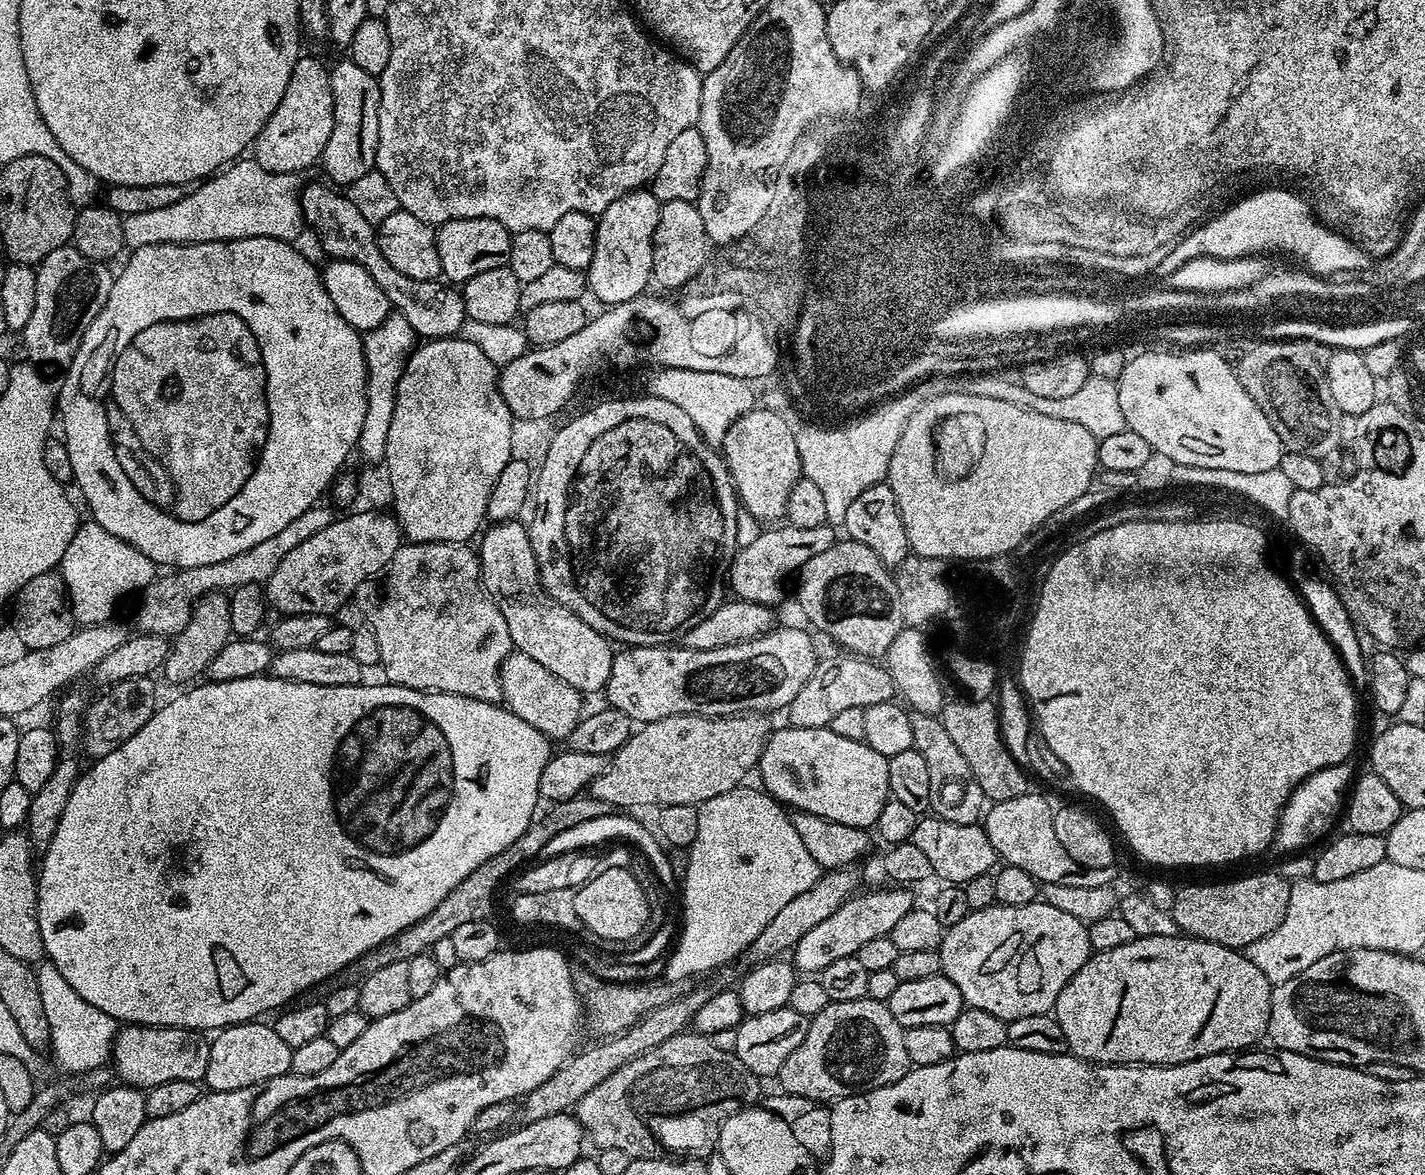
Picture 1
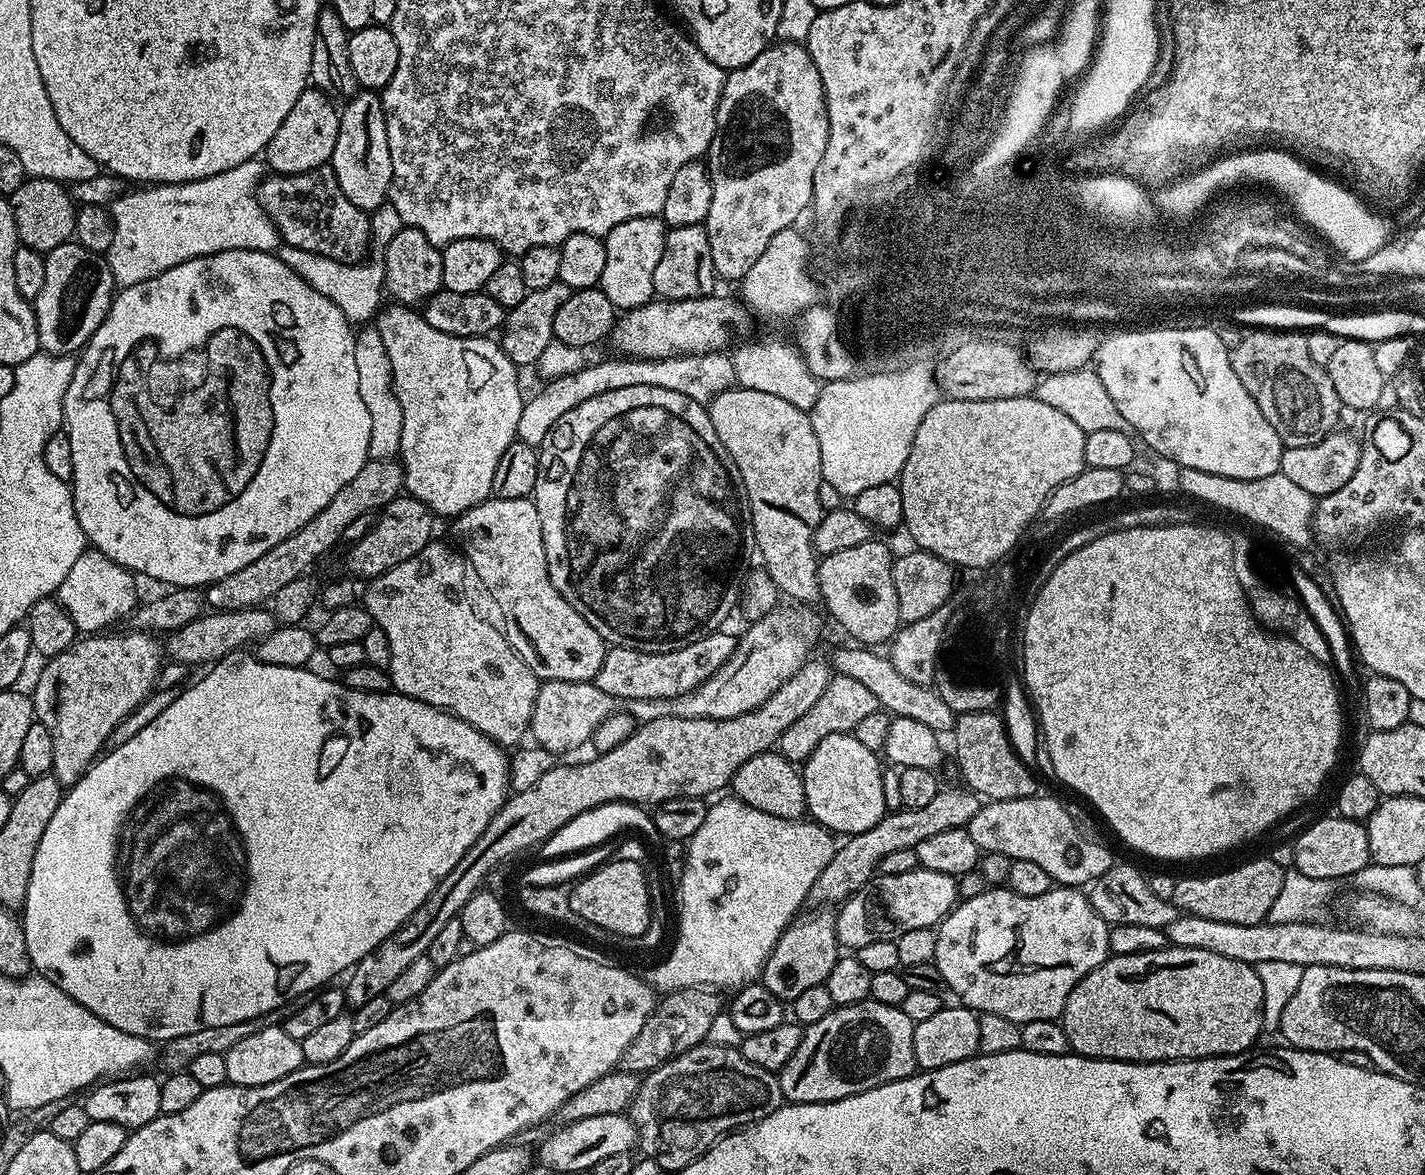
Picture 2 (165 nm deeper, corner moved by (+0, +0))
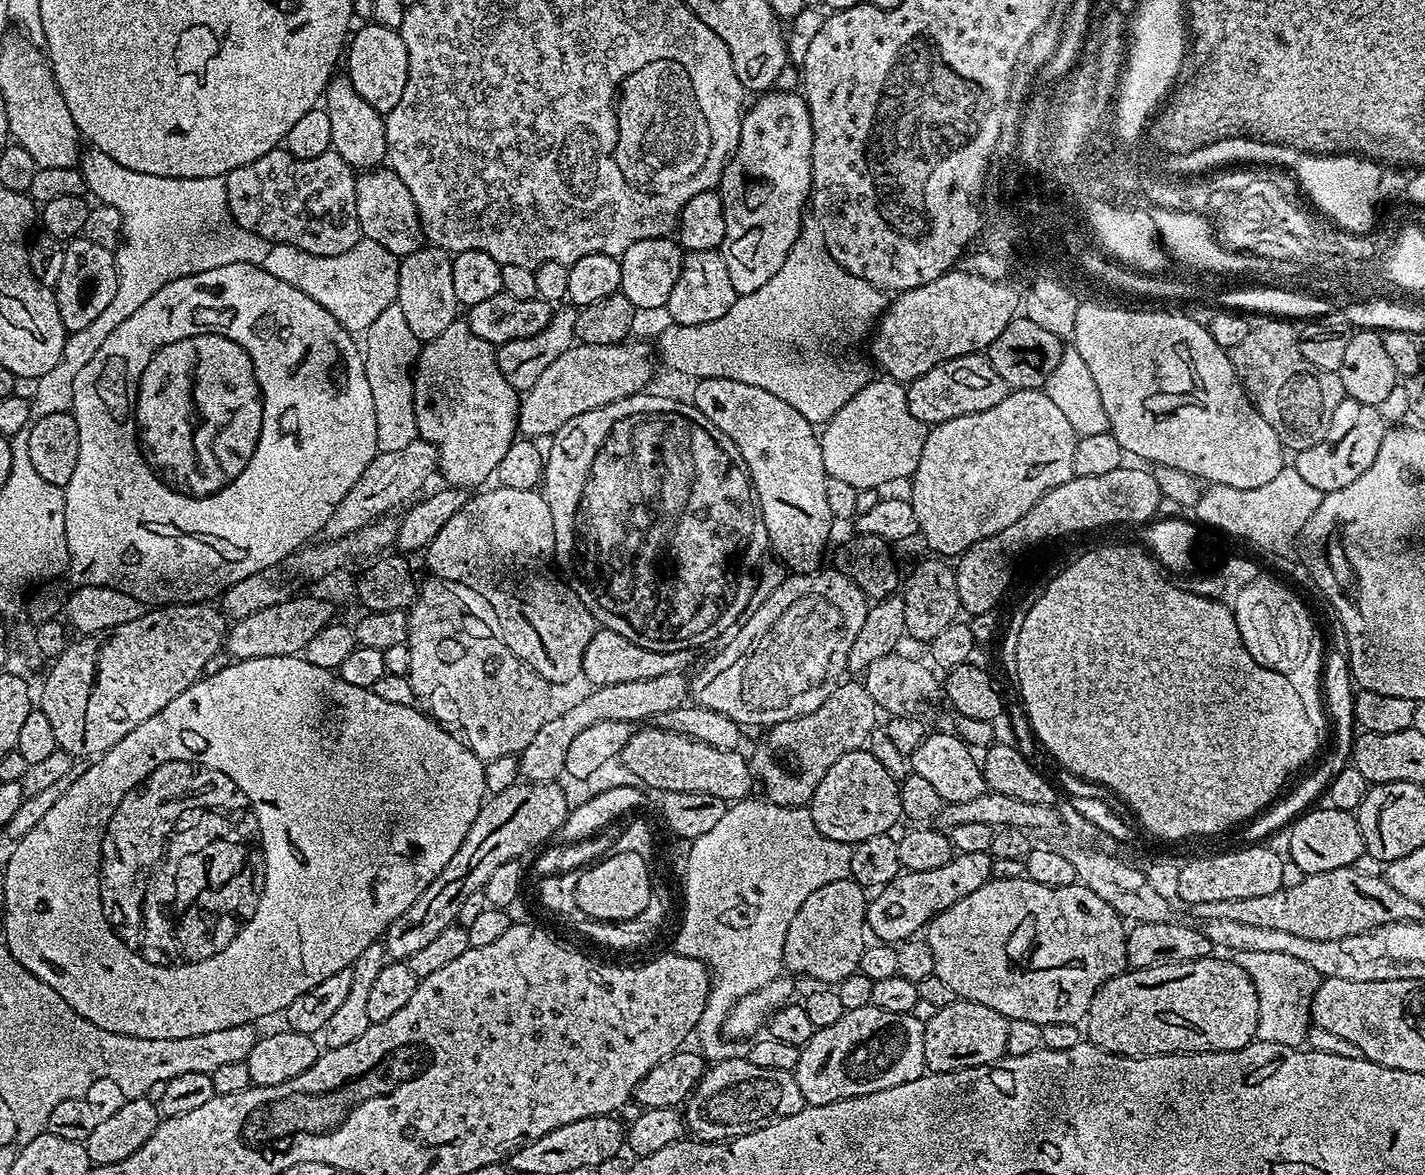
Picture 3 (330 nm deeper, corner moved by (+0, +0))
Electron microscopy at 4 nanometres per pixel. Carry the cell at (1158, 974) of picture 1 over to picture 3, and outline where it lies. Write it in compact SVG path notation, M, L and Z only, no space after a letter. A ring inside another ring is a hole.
M1210 955L1197 960L1183 960L1173 964L1150 966L1149 968L1128 968L1114 978L1110 978L1098 989L1090 1002L1090 1010L1086 1017L1086 1025L1088 1024L1088 1032L1086 1028L1087 1043L1102 1049L1104 1052L1113 1052L1115 1056L1170 1056L1194 1052L1233 1052L1253 1043L1256 1040L1256 1031L1258 1030L1258 990L1250 978L1250 974L1246 974L1246 970L1242 970L1242 966L1238 966L1231 959L1216 959L1215 955Z

